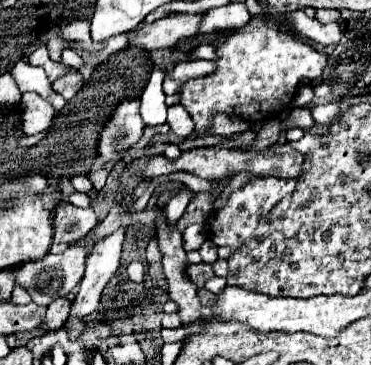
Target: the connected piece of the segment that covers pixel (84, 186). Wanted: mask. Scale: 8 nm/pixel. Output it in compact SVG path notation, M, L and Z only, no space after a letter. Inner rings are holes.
M75 175L71 179L71 183L77 192L87 193L93 189L93 185L87 175Z

